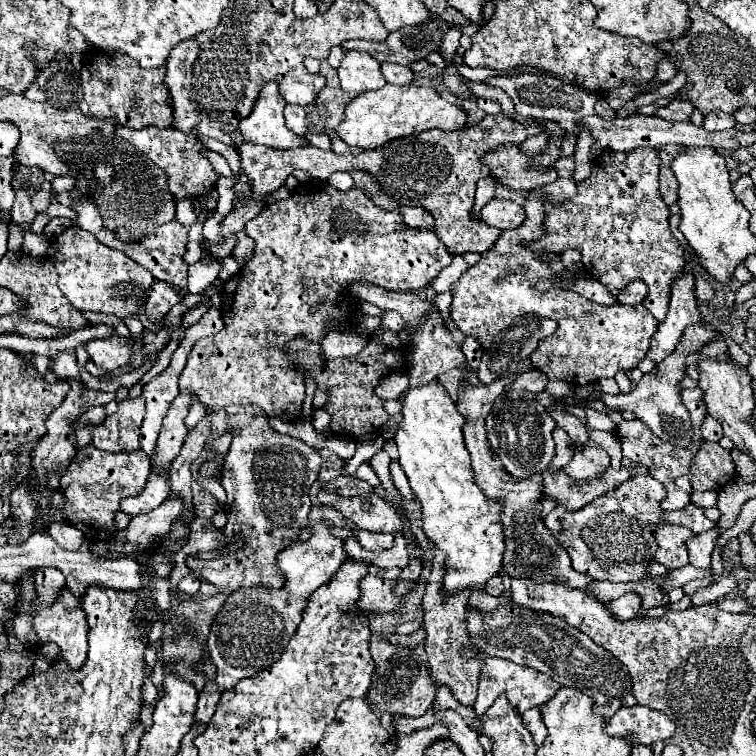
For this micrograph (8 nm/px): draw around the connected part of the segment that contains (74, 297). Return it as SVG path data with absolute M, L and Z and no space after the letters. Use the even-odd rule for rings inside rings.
M69 226L63 234L59 234L57 238L53 238L49 242L49 250L47 250L47 258L53 262L57 274L59 274L59 290L69 298L69 302L77 308L77 310L91 310L91 312L101 312L101 314L115 314L117 318L127 318L139 312L141 304L145 302L145 294L153 284L153 276L147 268L143 268L141 264L133 262L131 258L127 258L121 250L113 250L103 246L101 242L97 242L97 238L77 226ZM121 284L133 284L133 286L141 286L141 292L131 290L129 286L121 286Z

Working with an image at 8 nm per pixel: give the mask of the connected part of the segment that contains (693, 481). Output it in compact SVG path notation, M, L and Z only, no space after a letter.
M703 442L697 458L693 460L691 474L681 476L677 486L687 494L697 490L721 490L735 478L735 464L729 450L723 450L717 442Z

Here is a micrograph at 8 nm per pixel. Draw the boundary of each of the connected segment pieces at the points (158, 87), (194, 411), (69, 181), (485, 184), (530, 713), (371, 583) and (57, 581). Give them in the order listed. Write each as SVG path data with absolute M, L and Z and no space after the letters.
M95 50L81 68L83 100L79 110L91 118L111 118L117 126L141 130L147 126L169 128L173 122L173 110L169 106L169 90L165 90L163 78L167 68L153 70L137 66L133 58L119 50Z
M195 402L195 404L191 406L191 410L189 410L187 418L185 418L185 426L187 426L187 430L193 430L193 426L199 422L199 418L201 418L203 412L205 412L205 406L201 406L199 402Z
M71 176L53 178L53 190L55 192L71 192L71 190L75 190L75 178L71 178Z
M487 177L479 180L477 183L477 189L475 194L475 204L473 207L473 218L481 219L482 208L491 201L495 192L495 180L491 177Z
M539 708L527 710L527 712L523 714L523 724L525 724L525 728L533 734L535 744L541 746L543 740L545 740L545 736L547 736L547 728L545 728L545 724L543 724L543 720L541 720L541 712L539 712Z
M365 576L361 580L361 598L359 606L367 610L375 610L377 614L387 610L397 610L401 604L401 598L397 598L391 590L395 586L395 580L383 580L377 576Z
M43 566L35 570L37 578L37 592L39 592L39 602L53 602L57 598L57 588L65 588L65 576L51 566Z

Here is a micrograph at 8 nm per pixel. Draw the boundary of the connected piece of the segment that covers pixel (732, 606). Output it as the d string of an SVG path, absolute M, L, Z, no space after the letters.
M743 598L738 599L726 599L724 601L720 601L717 603L719 608L723 611L730 612L730 613L751 613L752 606Z

